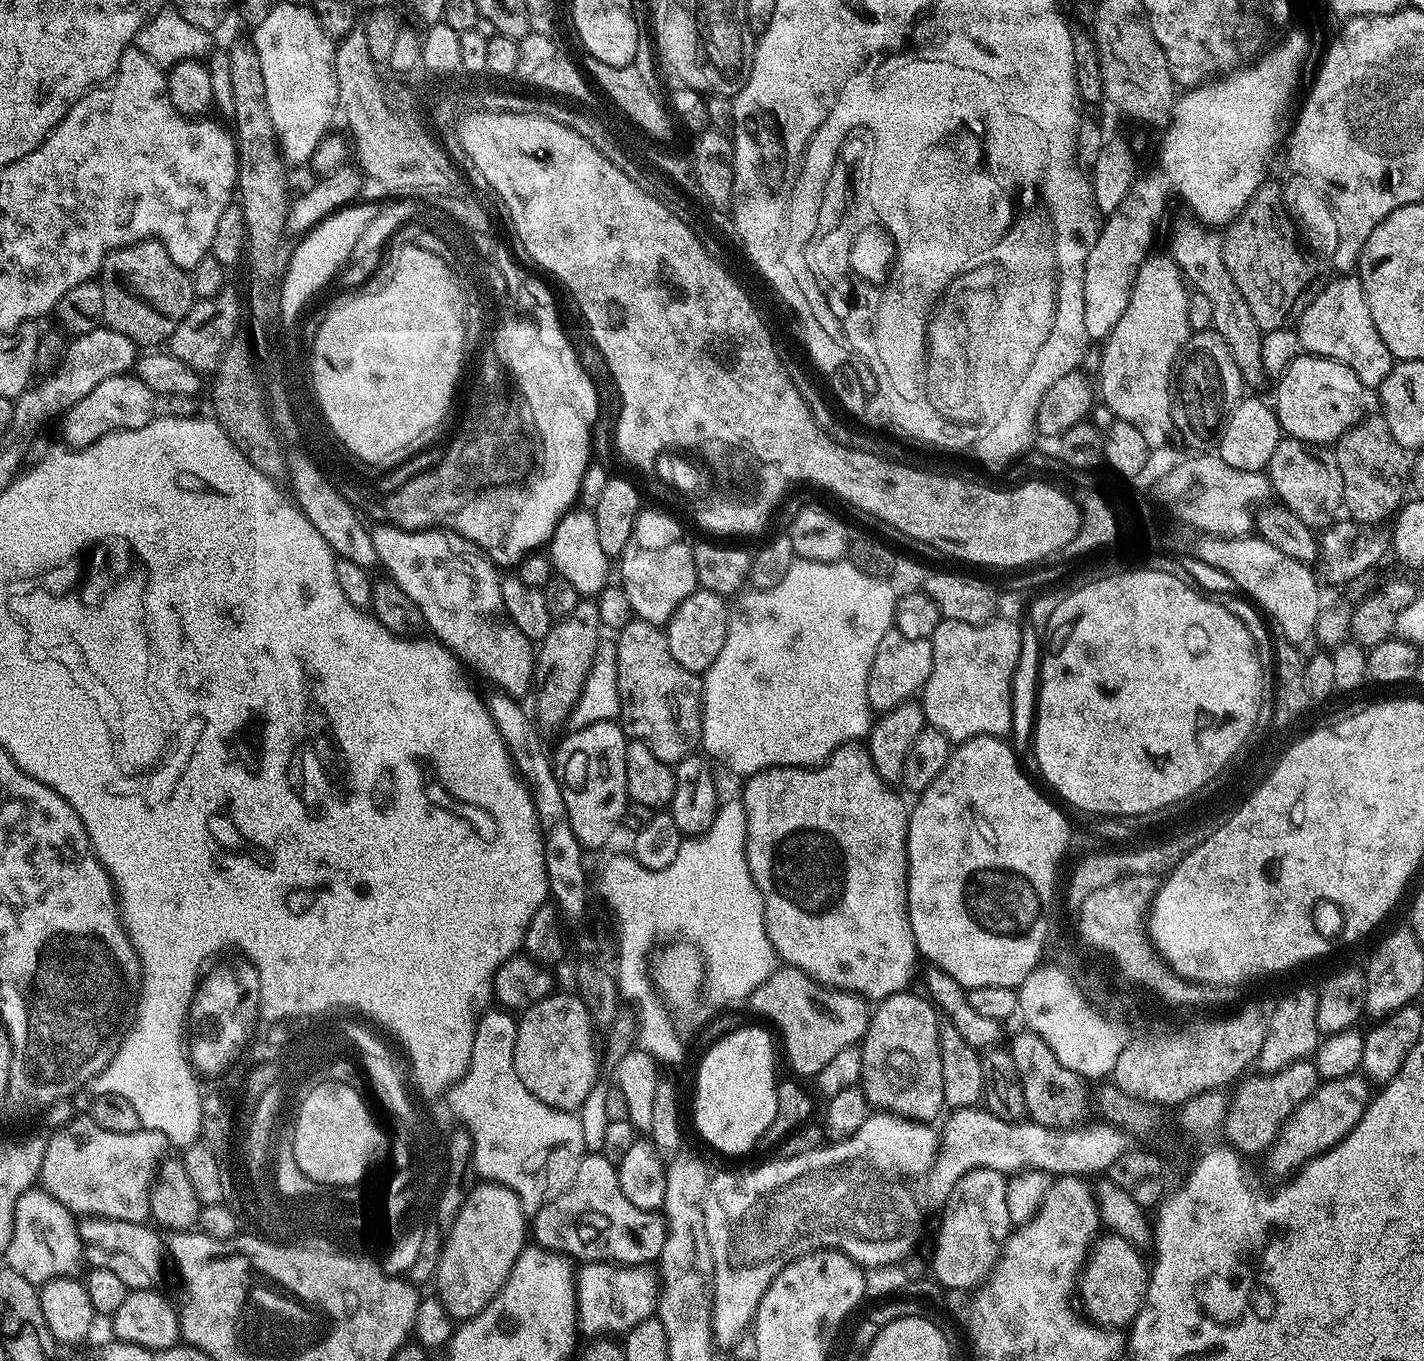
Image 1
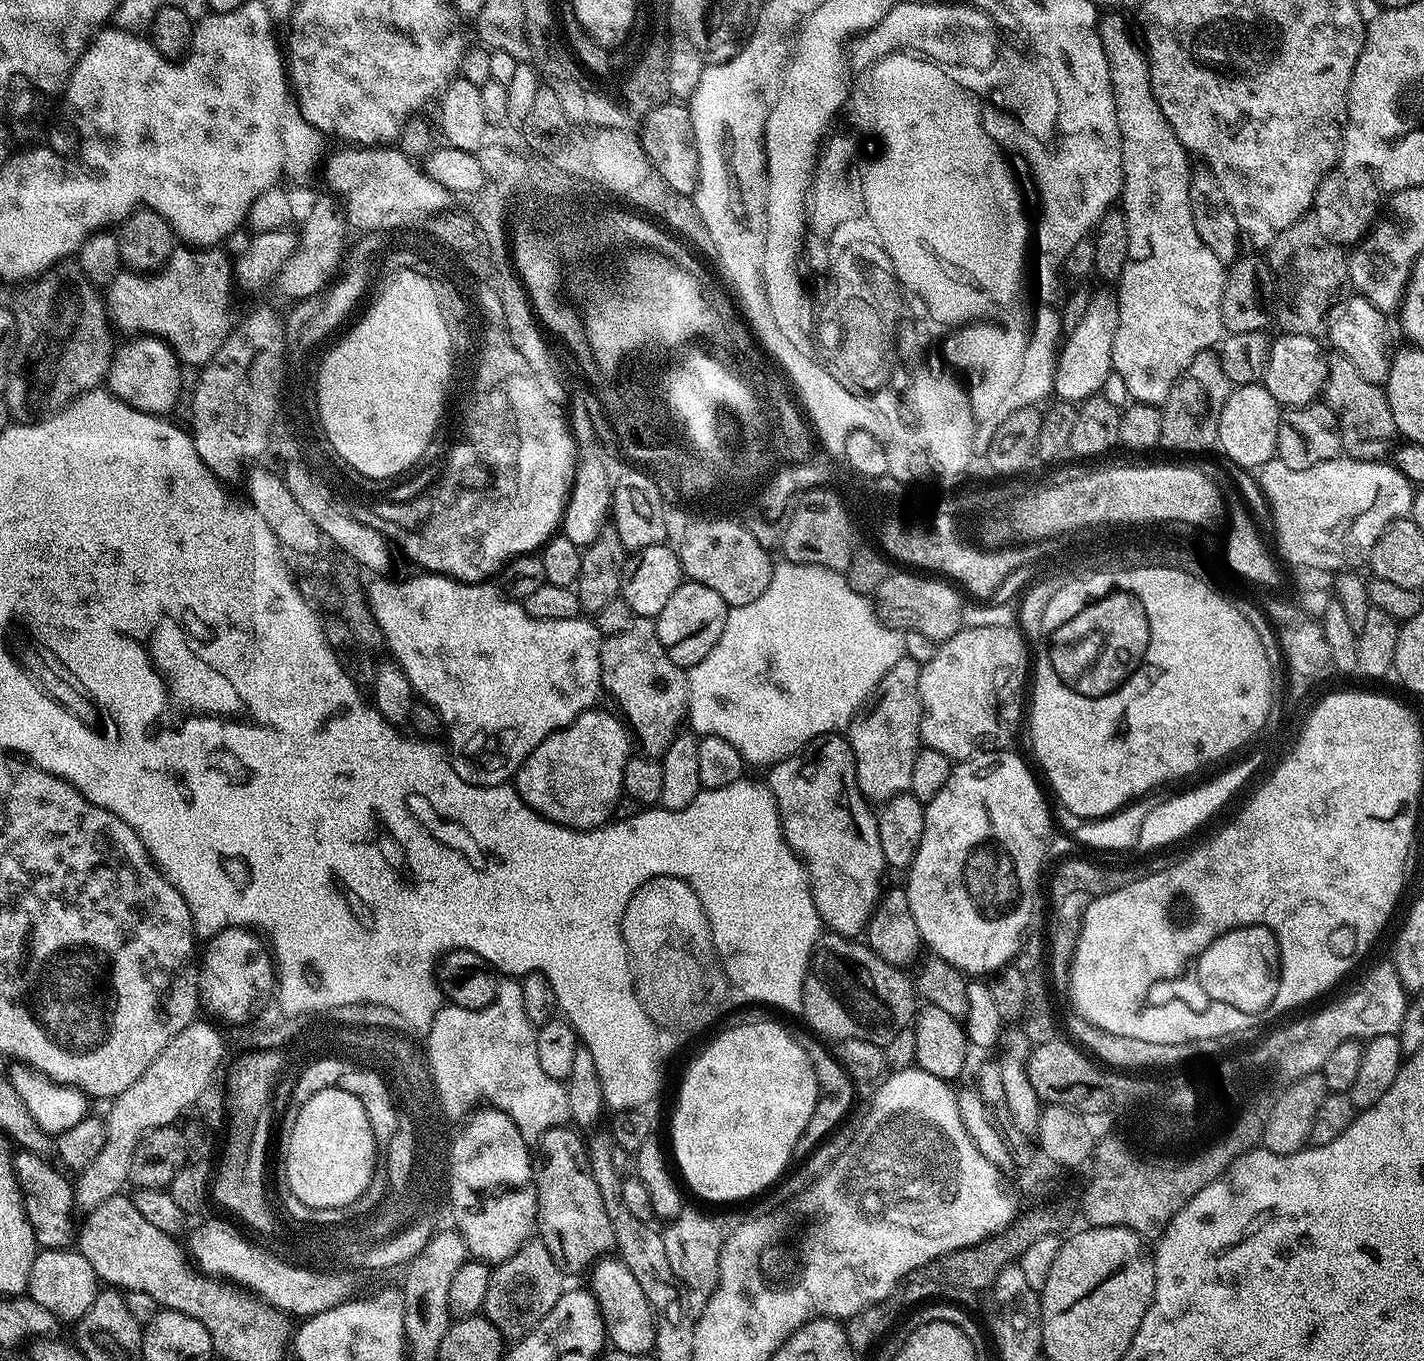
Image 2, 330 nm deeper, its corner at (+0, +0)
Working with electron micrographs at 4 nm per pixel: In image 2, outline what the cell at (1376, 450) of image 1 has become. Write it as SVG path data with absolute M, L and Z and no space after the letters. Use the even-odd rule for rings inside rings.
M1336 354L1328 362L1326 403L1336 415L1340 439L1348 444L1376 444L1379 440L1397 439L1394 414L1390 414L1387 391L1379 384L1366 382L1350 358Z

